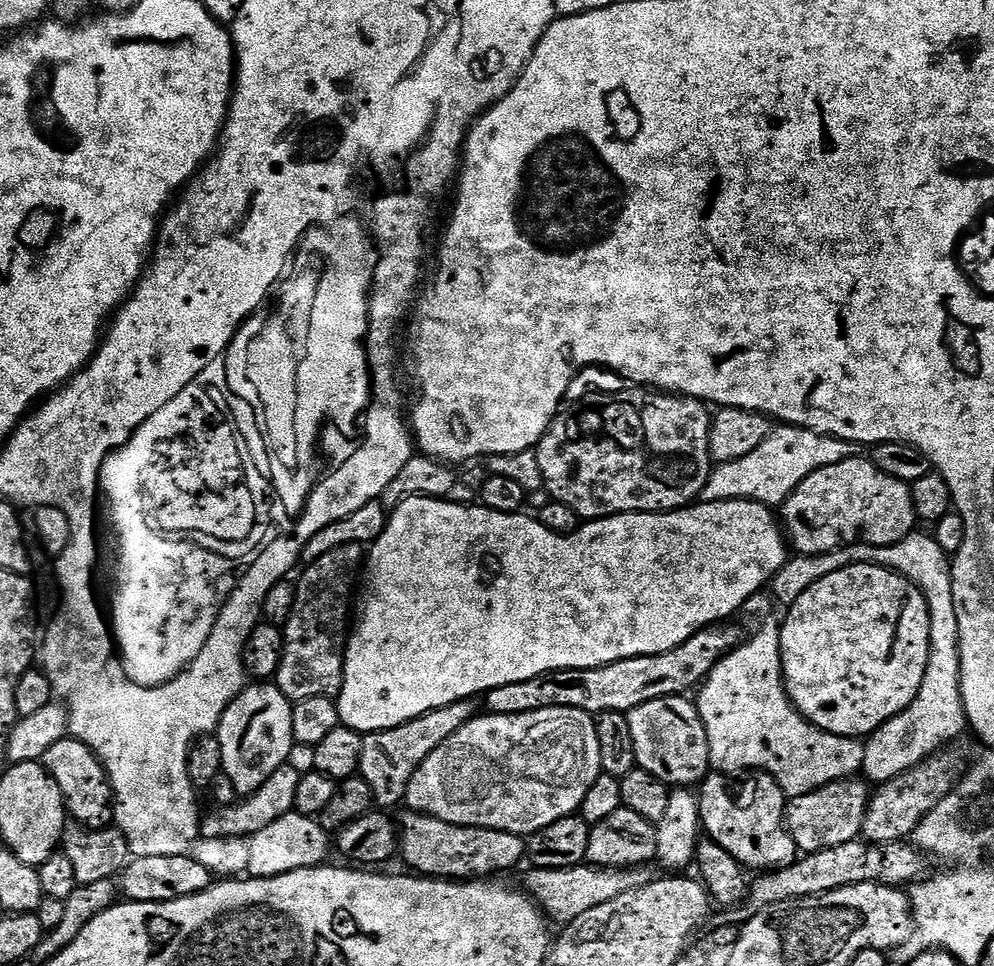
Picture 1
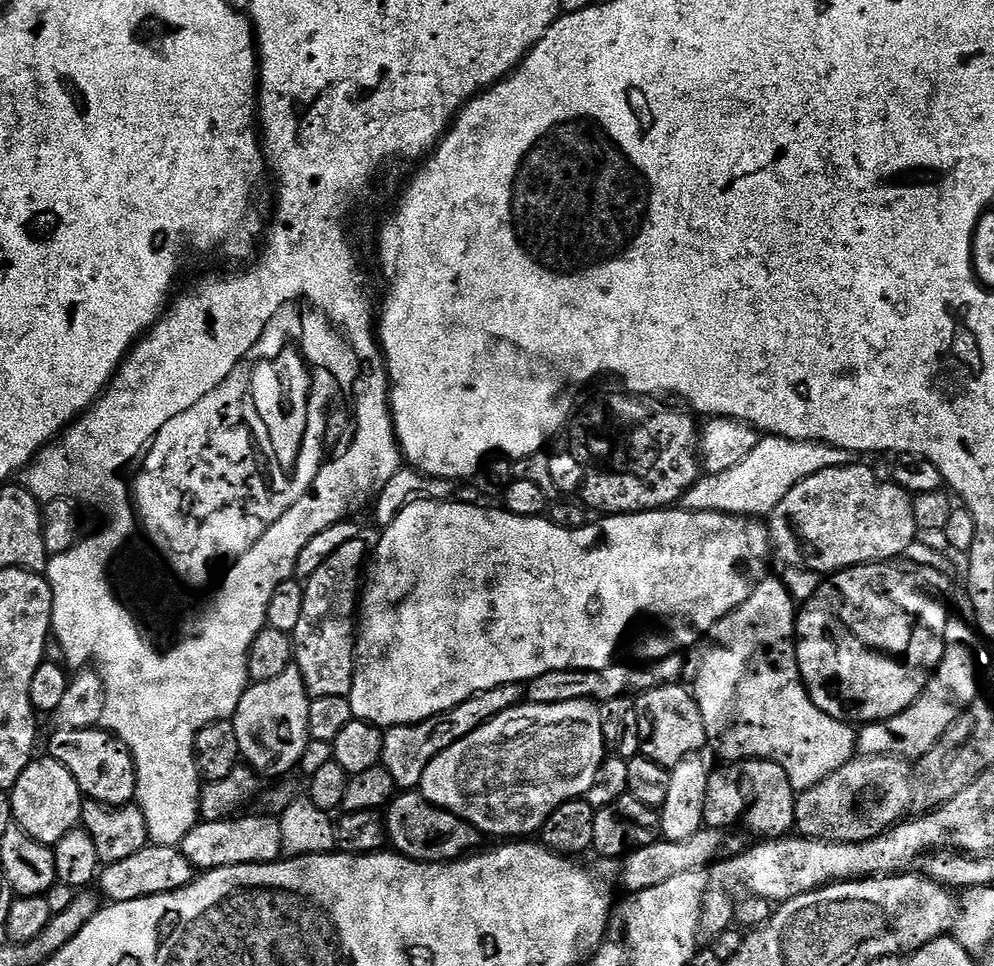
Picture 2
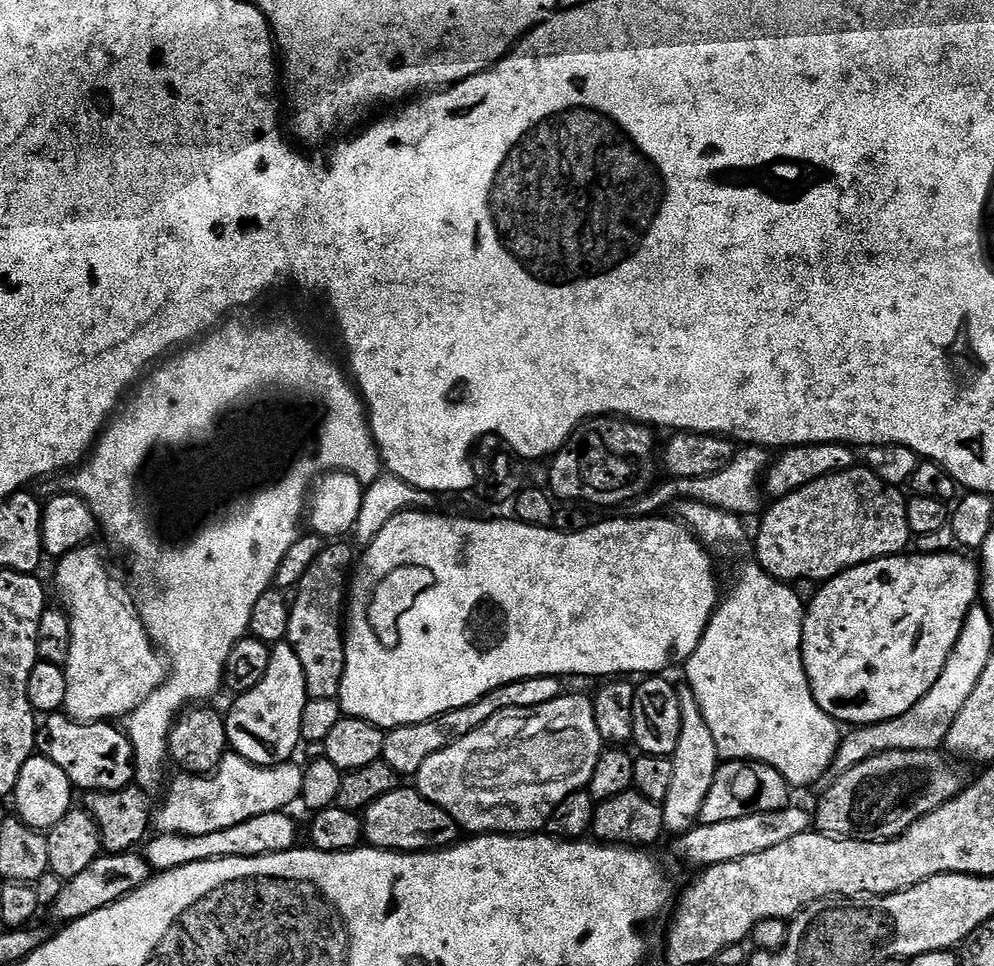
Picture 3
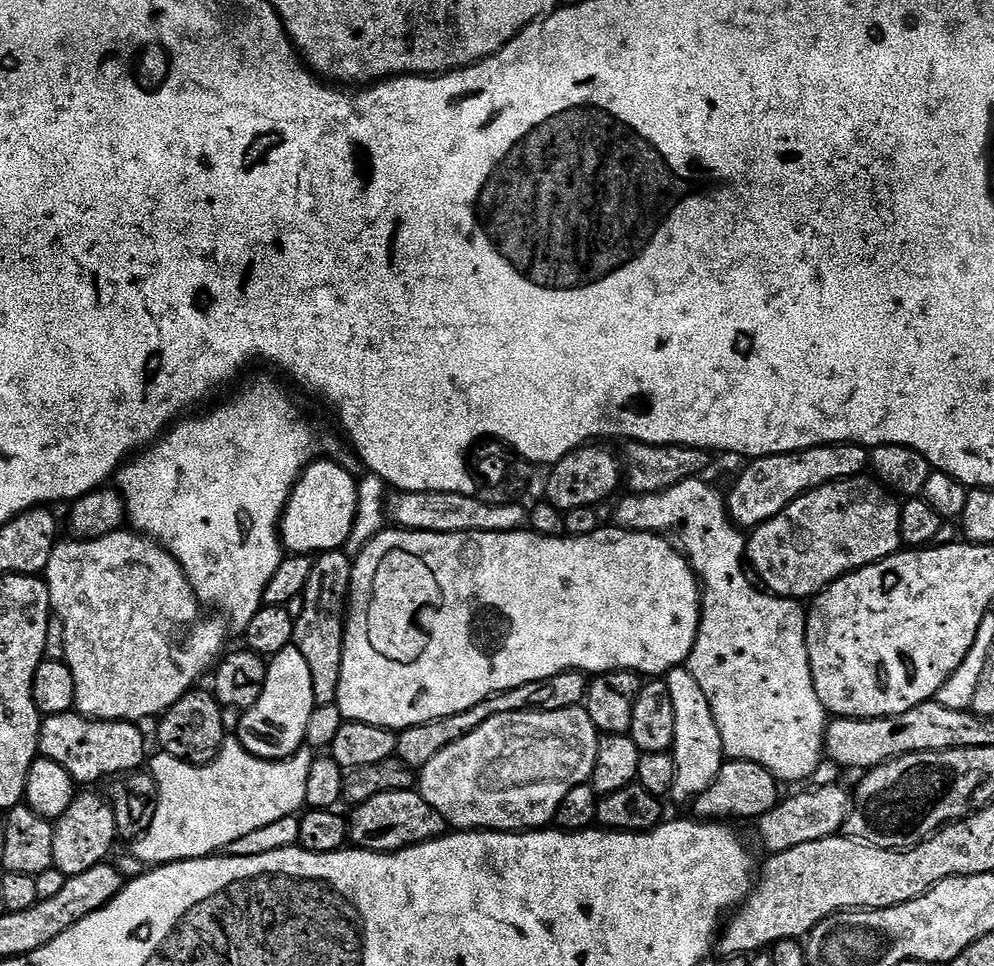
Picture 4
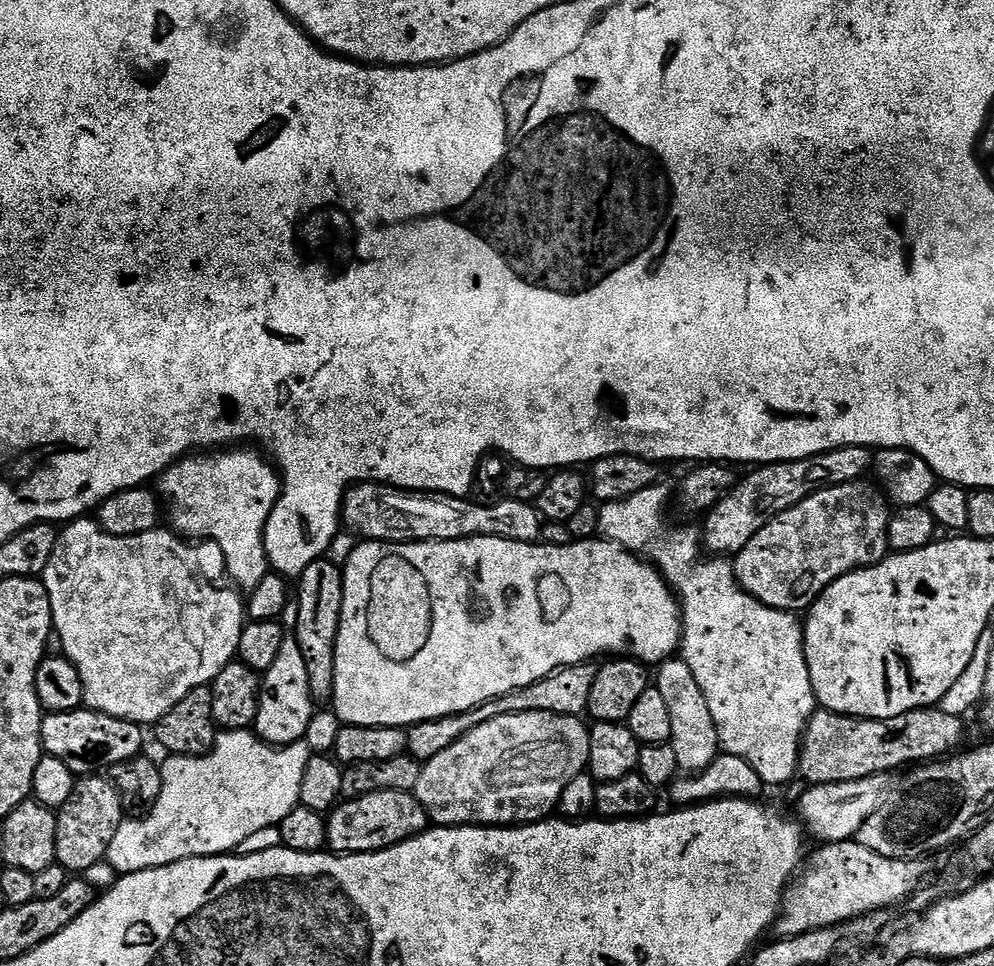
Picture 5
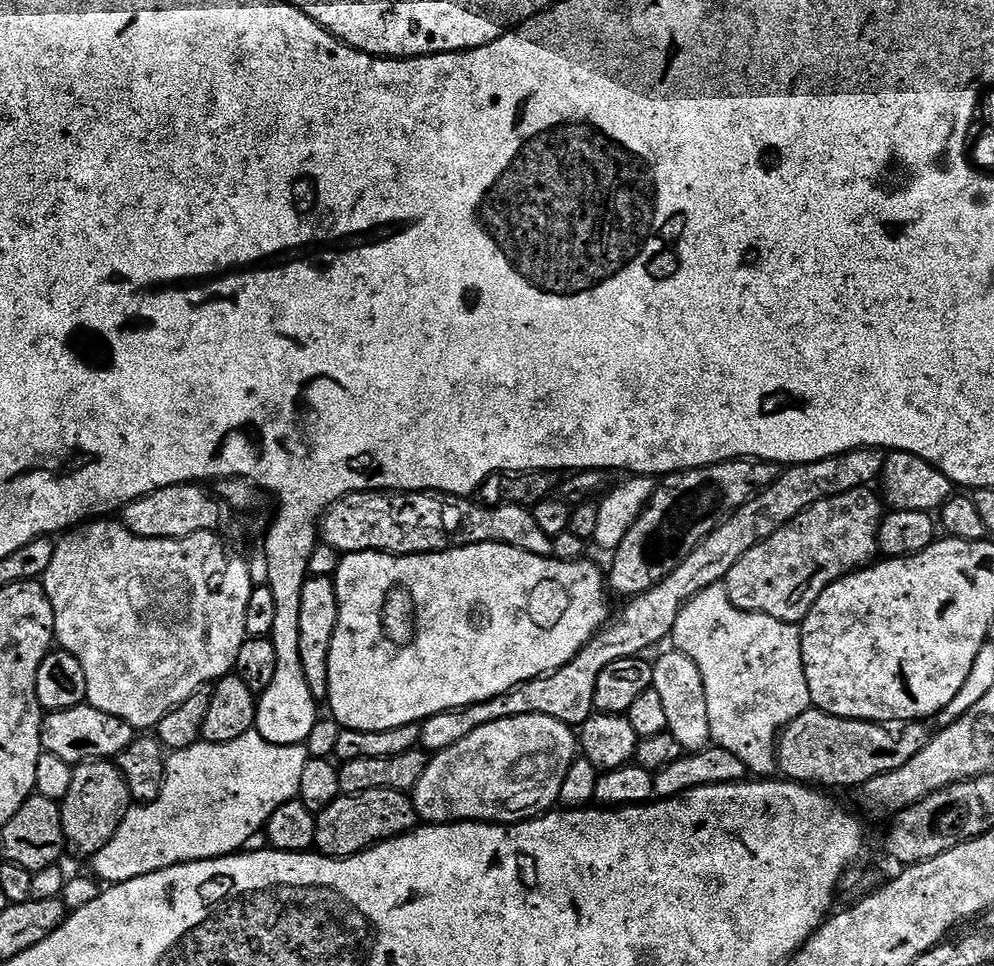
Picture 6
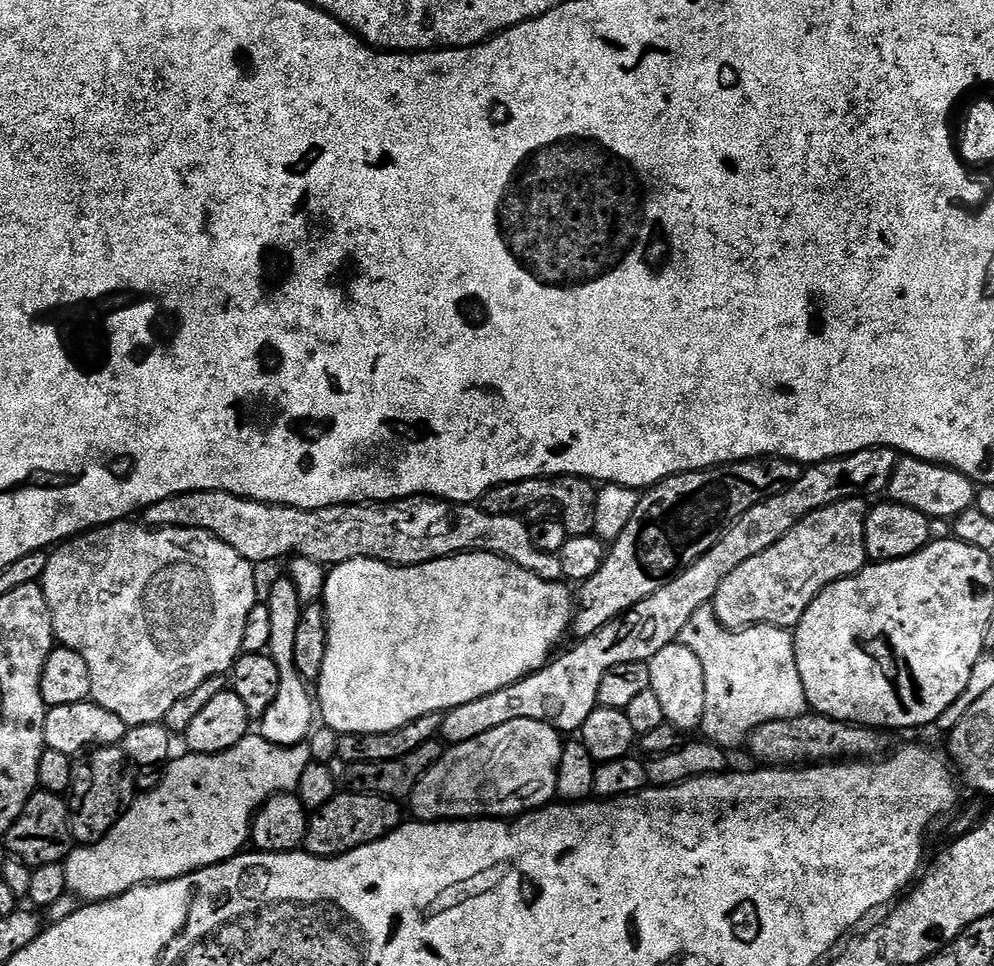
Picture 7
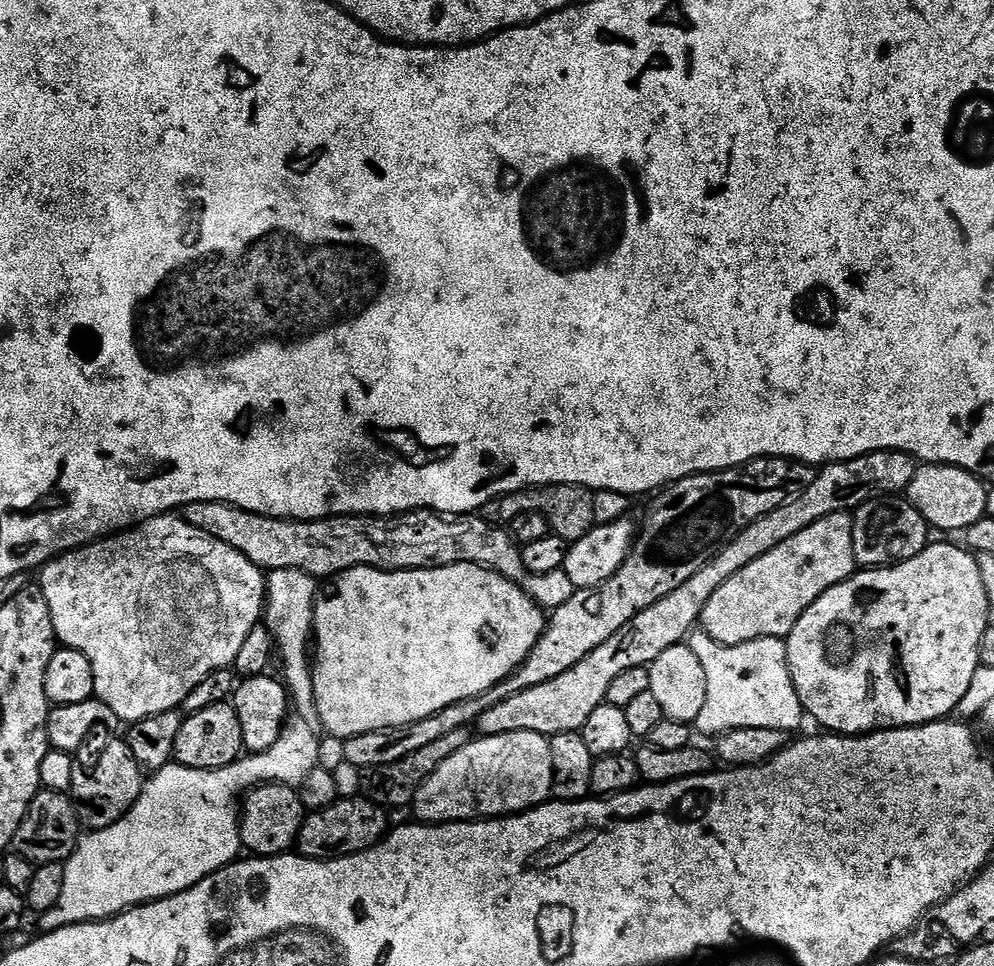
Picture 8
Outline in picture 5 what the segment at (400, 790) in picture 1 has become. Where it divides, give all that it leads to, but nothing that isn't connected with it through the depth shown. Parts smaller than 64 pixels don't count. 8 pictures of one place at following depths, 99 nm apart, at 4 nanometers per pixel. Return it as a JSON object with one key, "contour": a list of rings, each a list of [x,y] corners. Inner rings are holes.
{"contour":[[[591,663],[574,664],[570,668],[561,668],[553,672],[545,680],[534,682],[525,688],[519,688],[508,696],[501,696],[499,700],[492,700],[468,712],[459,712],[453,716],[443,716],[437,720],[427,720],[411,725],[407,729],[408,750],[407,755],[418,761],[433,760],[442,750],[454,746],[470,730],[482,726],[482,722],[493,720],[496,716],[509,716],[512,712],[552,712],[555,716],[583,717],[588,710],[590,702],[590,686],[596,677],[596,668]]]}

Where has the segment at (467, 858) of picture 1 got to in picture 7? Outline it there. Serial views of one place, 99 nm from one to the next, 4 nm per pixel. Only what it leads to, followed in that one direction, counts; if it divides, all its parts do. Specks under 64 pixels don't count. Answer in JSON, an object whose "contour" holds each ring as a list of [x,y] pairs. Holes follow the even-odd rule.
{"contour":[[[337,791],[336,796],[326,802],[326,806],[315,809],[309,815],[304,848],[312,856],[344,856],[370,842],[378,842],[383,836],[389,836],[395,828],[401,827],[405,819],[404,812],[396,805],[399,803],[395,799],[372,796],[368,792],[348,792]]]}

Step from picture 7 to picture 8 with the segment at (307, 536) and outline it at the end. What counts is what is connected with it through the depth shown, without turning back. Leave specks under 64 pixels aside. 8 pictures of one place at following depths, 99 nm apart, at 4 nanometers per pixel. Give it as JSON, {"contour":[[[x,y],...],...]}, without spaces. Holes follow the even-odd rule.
{"contour":[[[215,500],[184,505],[182,518],[190,522],[190,526],[217,536],[262,570],[289,568],[317,578],[331,578],[351,568],[402,572],[406,568],[477,564],[510,578],[545,610],[562,606],[574,591],[563,568],[550,570],[548,574],[526,570],[521,545],[513,540],[507,527],[486,522],[479,514],[445,516],[431,510],[417,510],[387,518],[328,516],[324,520],[279,520]]]}

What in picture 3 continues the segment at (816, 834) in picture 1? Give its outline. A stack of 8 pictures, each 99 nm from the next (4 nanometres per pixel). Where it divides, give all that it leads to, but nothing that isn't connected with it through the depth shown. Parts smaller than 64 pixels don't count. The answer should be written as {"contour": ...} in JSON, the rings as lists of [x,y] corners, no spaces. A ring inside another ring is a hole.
{"contour":[[[883,752],[836,776],[814,807],[814,828],[842,840],[893,840],[926,814],[962,791],[960,772],[947,755],[931,752]]]}

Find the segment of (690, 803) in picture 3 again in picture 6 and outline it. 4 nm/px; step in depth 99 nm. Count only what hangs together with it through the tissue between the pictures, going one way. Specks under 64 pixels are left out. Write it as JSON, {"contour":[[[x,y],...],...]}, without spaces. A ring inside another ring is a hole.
{"contour":[[[675,650],[652,664],[652,689],[662,698],[666,709],[668,732],[678,738],[685,753],[700,752],[712,744],[710,734],[710,717],[706,710],[706,686],[702,686],[702,674],[698,674],[698,666],[686,658],[686,654]]]}

